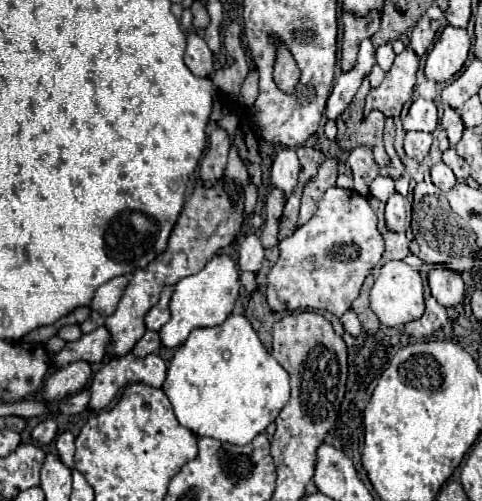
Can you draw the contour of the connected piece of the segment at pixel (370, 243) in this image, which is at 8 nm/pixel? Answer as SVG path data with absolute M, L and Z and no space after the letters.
M337 186L325 192L315 216L307 224L297 228L291 236L281 240L277 246L281 254L277 264L271 268L267 276L269 280L267 302L277 312L311 308L311 310L327 310L327 312L333 312L335 316L345 314L351 308L353 300L359 296L363 280L373 270L373 266L381 260L381 254L383 254L383 238L377 230L377 216L371 210L367 198L357 194L355 190L345 190Z

